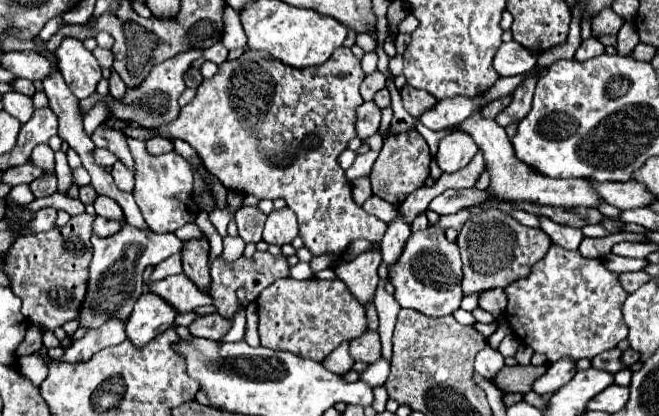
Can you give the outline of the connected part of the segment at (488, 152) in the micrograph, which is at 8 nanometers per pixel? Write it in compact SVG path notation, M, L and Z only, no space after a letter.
M476 110L476 114L472 114L472 118L466 118L460 126L455 126L455 128L470 134L474 138L474 142L478 144L478 148L484 152L486 168L492 178L488 192L496 194L496 198L526 200L526 202L536 202L536 204L544 204L544 206L564 206L564 208L576 208L576 206L598 208L602 204L600 194L594 190L594 186L590 182L584 182L578 178L568 178L568 180L546 178L546 176L540 176L538 172L530 170L528 166L524 166L520 160L516 160L516 154L512 154L512 144L510 144L510 138L506 136L506 130L502 126L498 126L494 120L484 118L480 114L480 110Z

